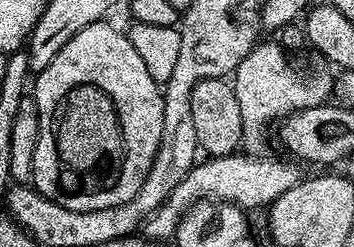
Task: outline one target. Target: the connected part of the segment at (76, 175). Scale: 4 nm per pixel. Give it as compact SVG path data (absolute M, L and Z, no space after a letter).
M106 20L93 23L85 27L85 31L77 31L61 51L53 58L53 63L45 67L37 74L33 81L33 96L37 103L37 115L41 119L41 127L37 135L37 151L33 151L33 171L31 172L31 181L34 188L38 189L44 197L50 201L61 203L61 207L69 207L69 211L101 211L105 207L118 207L121 203L129 203L137 191L141 191L141 183L149 175L153 167L153 159L157 155L157 147L161 143L161 119L163 118L163 94L161 92L160 82L149 75L145 67L145 62L141 60L141 55L137 55L133 43L129 43L126 32L122 28L114 29L107 25Z

